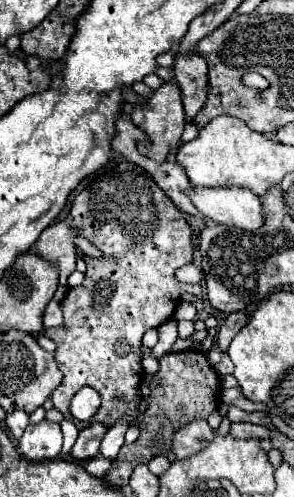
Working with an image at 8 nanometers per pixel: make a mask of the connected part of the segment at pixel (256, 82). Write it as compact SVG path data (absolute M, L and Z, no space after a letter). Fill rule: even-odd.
M246 72L242 76L242 84L250 86L250 88L268 88L268 82L260 74L256 74L256 72Z

